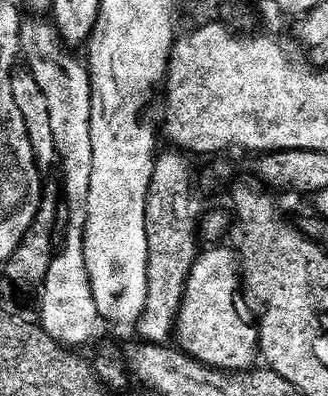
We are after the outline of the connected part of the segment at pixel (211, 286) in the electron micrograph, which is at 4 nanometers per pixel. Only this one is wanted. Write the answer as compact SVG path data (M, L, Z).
M223 247L204 250L191 267L178 309L175 341L182 352L201 365L217 370L250 370L259 357L257 326L243 296L239 258L232 248L219 248Z

